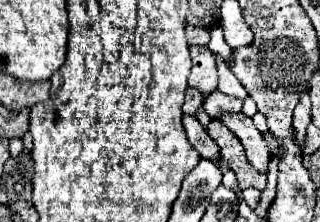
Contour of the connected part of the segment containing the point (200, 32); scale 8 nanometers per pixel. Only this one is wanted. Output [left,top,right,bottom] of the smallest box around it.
[186,26,210,46]

